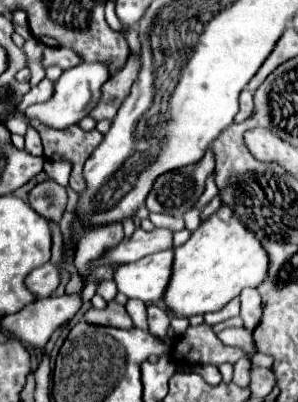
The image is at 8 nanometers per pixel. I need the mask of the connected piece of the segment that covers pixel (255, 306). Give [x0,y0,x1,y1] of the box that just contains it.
[240,289,262,331]

